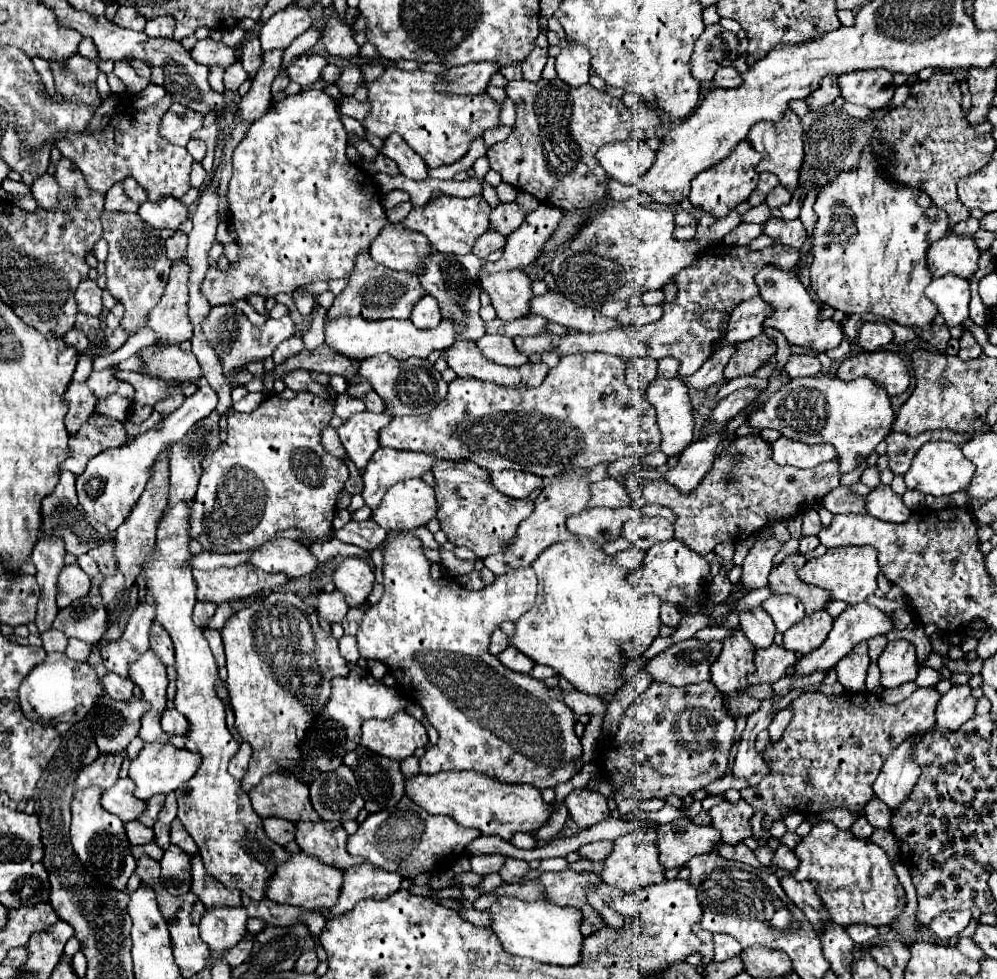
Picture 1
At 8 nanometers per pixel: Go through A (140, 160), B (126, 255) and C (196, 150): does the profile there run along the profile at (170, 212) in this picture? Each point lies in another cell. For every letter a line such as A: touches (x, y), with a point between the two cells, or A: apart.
A: touches (162, 197)
B: touches (145, 222)
C: apart

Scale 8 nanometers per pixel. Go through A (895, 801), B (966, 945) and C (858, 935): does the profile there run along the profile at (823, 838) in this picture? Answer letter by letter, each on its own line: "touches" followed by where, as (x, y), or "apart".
A: apart
B: apart
C: touches (862, 923)

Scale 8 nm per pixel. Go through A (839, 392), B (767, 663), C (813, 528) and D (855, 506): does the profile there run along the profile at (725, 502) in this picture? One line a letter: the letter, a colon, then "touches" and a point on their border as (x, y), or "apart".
A: touches (838, 465)
B: apart
C: touches (806, 509)
D: touches (829, 492)

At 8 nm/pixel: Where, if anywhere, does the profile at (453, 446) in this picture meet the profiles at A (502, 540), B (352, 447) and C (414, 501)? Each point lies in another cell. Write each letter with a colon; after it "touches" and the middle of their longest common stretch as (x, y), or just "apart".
A: touches (466, 460)
B: touches (378, 433)
C: apart

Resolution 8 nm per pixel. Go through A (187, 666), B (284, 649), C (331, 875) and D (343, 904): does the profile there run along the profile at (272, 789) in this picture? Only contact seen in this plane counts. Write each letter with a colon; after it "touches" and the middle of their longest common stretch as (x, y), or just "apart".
A: touches (253, 808)
B: touches (268, 775)
C: apart
D: apart

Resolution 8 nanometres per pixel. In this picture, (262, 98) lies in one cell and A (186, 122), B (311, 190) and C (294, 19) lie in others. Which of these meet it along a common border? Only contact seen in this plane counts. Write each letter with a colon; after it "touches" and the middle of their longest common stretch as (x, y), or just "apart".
A: apart
B: touches (262, 115)
C: touches (273, 49)

